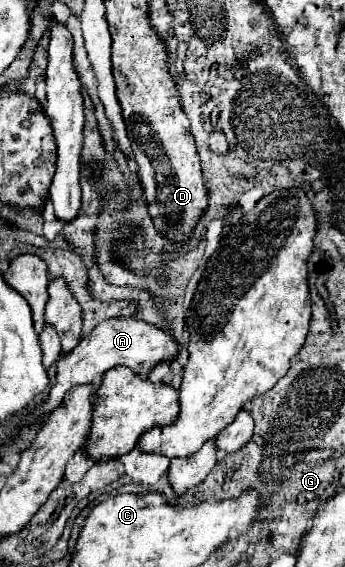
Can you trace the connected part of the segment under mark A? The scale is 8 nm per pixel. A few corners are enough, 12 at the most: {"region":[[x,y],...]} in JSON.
{"region":[[107,319],[57,361],[47,399],[19,427],[37,423],[75,385],[99,385],[123,365],[147,373],[173,357],[163,329]]}

